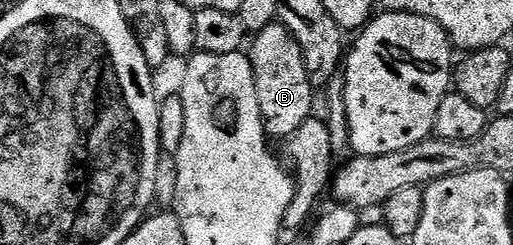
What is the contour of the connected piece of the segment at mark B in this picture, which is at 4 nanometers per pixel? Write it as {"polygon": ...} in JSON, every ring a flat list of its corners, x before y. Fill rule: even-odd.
{"polygon":[[277,22,251,37,246,52,254,70,254,82,258,90,258,106,264,115,264,130,269,137,287,138,313,115,312,95,314,89,306,74,306,62,302,58,302,46,290,34,290,30]]}

